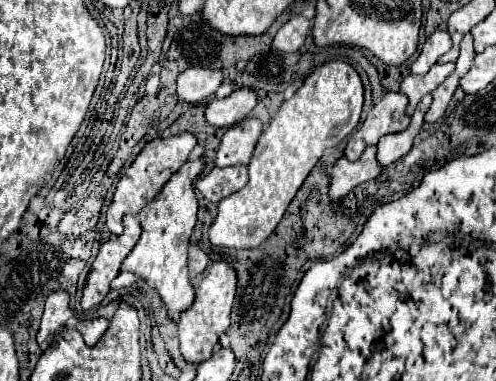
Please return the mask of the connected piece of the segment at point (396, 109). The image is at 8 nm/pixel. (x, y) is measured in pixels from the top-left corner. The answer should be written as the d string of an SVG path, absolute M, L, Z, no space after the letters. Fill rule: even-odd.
M388 92L372 110L370 116L362 122L360 130L356 130L346 144L346 158L358 160L366 146L376 144L382 136L392 132L402 132L410 124L410 116L406 116L408 98L402 92Z

